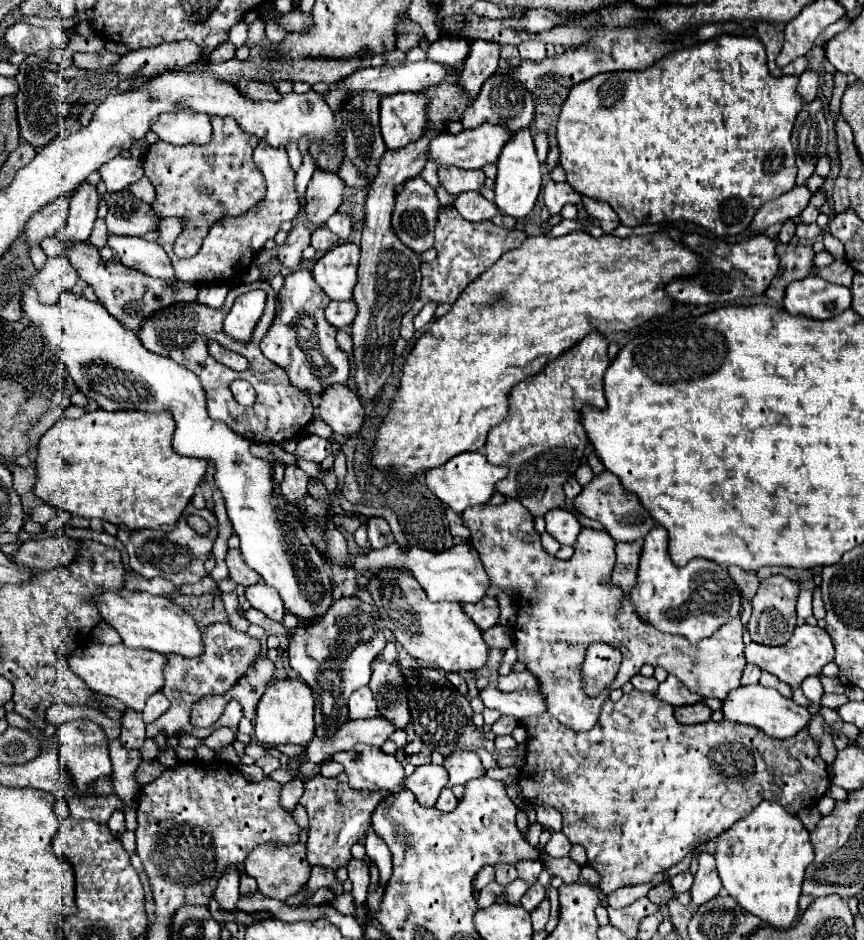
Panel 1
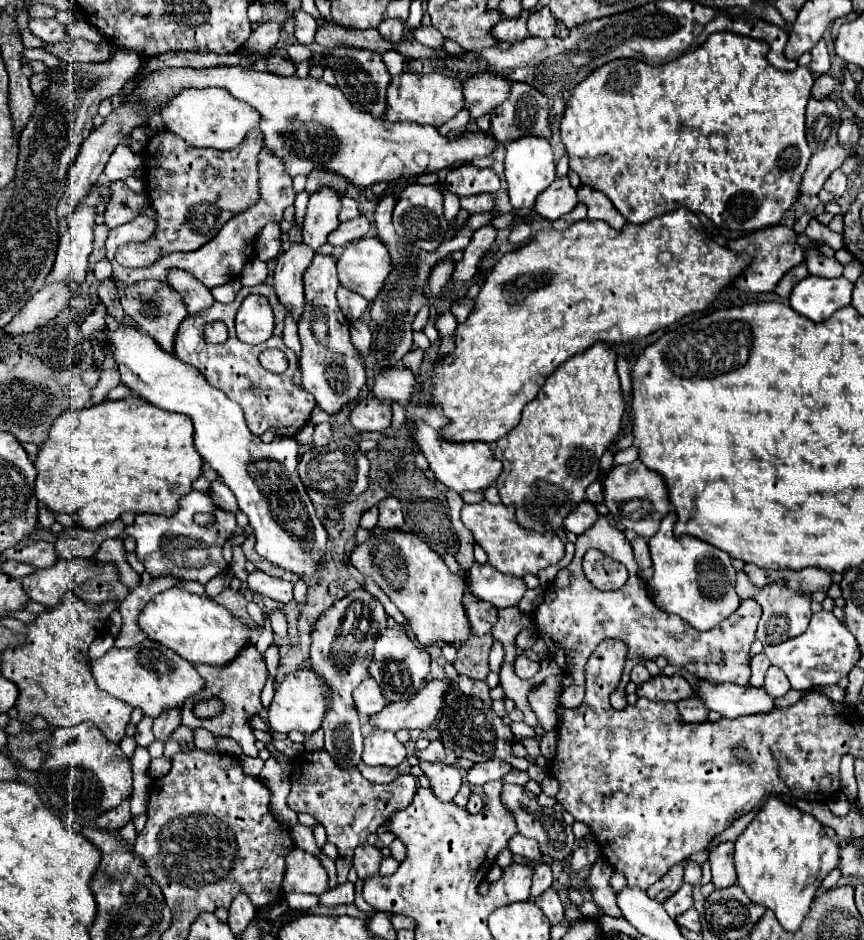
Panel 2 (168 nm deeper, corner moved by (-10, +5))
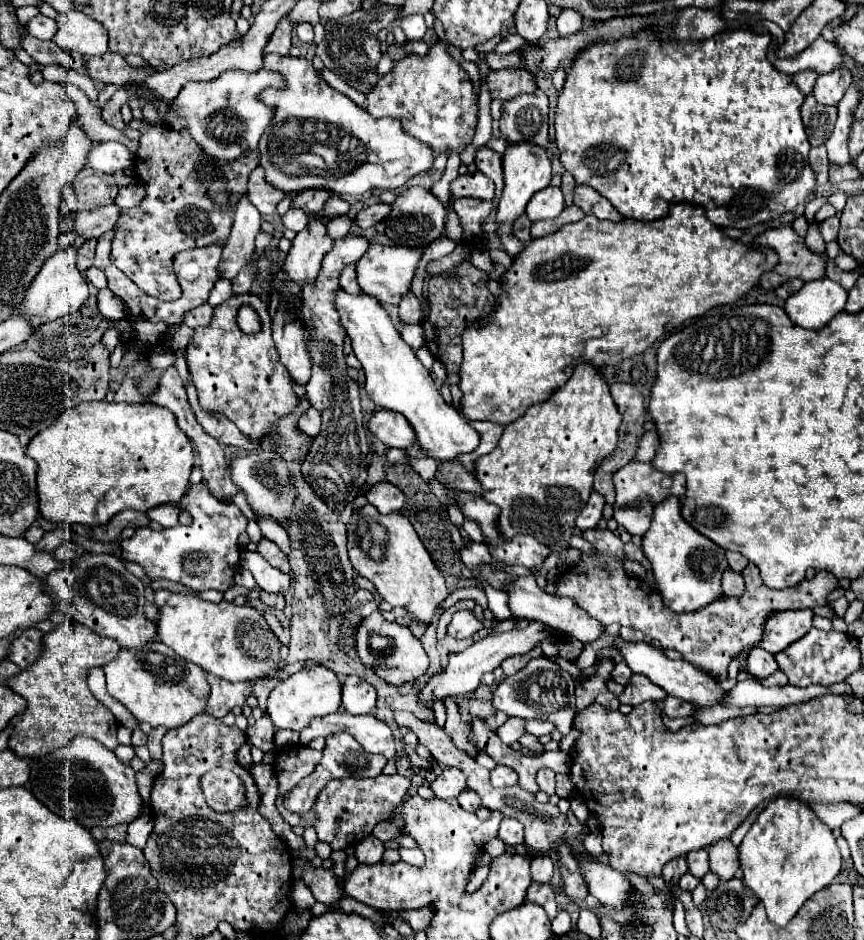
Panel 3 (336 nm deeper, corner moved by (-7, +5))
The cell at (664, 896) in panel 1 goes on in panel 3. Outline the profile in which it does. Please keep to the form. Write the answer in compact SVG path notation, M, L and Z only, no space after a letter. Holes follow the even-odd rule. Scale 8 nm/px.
M673 859L673 861L669 861L665 867L663 867L663 879L667 881L667 883L677 883L679 881L679 877L681 875L685 875L687 873L687 861L685 859Z

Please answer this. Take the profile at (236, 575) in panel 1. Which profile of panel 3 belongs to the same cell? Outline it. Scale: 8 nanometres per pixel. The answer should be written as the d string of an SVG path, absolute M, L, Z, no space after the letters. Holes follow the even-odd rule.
M261 539L259 543L257 543L257 551L265 557L265 561L269 563L269 565L273 565L273 567L277 567L279 571L283 571L283 573L289 573L289 561L287 561L287 557L281 553L281 549L273 543L273 541L269 541L269 539Z

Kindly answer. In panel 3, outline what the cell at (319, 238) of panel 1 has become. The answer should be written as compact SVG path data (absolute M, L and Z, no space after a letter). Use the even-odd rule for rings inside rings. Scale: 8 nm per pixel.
M377 203L377 205L369 205L365 209L361 209L355 215L355 223L359 229L369 229L373 225L377 225L379 221L385 221L389 215L389 205L387 203Z

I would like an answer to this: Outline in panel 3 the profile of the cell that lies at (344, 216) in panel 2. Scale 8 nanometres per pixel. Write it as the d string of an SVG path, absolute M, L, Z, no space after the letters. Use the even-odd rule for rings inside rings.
M331 195L329 201L325 203L325 209L323 209L323 215L329 217L329 219L335 219L335 217L341 217L341 215L347 215L351 209L351 205L341 199L339 195Z

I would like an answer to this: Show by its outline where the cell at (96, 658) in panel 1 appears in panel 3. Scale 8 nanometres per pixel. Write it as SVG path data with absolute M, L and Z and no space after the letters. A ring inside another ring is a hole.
M149 641L133 649L123 647L119 655L103 667L103 671L107 677L109 695L123 703L135 719L147 721L151 727L181 727L193 715L205 711L209 695L205 671L201 671L195 663L181 659L161 641Z

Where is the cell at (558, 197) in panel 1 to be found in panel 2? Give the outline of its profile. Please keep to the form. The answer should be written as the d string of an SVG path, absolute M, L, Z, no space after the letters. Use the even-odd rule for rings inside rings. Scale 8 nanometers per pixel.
M556 177L552 181L552 187L548 187L548 191L540 195L540 199L536 199L534 211L548 221L556 221L562 215L570 213L576 205L578 205L576 189L570 185L568 177Z

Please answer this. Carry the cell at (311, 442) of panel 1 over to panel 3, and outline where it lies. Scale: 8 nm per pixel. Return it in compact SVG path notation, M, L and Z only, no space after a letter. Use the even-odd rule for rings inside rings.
M311 407L305 415L299 417L299 429L305 431L309 437L315 437L321 431L321 415L315 407Z

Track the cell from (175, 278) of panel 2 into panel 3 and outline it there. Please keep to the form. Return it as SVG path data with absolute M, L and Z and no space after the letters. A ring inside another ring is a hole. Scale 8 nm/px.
M203 303L201 307L187 311L187 313L183 315L183 323L185 323L187 327L195 329L195 327L199 327L199 325L209 323L209 321L211 321L211 315L213 315L213 307L211 307L209 303Z

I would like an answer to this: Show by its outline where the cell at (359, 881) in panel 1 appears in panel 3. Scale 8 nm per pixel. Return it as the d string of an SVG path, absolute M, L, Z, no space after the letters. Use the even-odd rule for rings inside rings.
M373 835L361 839L361 843L355 843L355 857L359 863L363 865L375 865L375 863L381 863L381 857L383 857L383 843L379 839L375 839Z

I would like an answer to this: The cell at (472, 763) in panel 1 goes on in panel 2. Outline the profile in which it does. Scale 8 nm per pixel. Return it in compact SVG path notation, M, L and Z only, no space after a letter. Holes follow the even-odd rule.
M488 759L484 763L476 763L470 771L466 771L466 781L470 785L484 785L488 781L502 779L506 773L510 773L512 767L500 759Z

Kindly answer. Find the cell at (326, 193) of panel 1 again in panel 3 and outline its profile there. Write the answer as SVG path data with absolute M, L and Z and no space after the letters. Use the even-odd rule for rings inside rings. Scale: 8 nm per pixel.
M321 213L307 215L309 223L293 239L293 247L285 257L285 271L297 283L309 283L317 277L321 269L321 259L325 251L333 247L331 237L327 237L327 225L321 221Z

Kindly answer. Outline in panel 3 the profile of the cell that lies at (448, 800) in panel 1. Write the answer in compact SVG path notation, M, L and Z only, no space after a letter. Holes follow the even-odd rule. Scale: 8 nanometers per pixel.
M463 789L457 799L459 799L459 805L461 805L465 811L471 811L471 813L475 813L475 809L481 805L479 795L477 795L475 791L471 791L471 789Z

